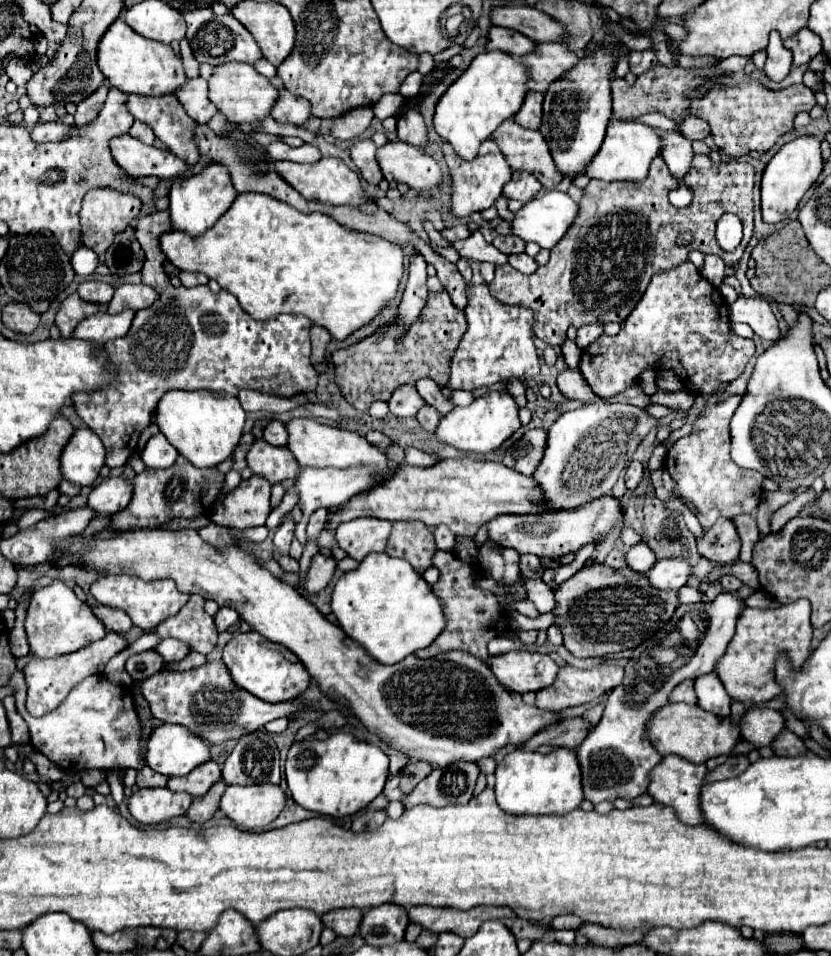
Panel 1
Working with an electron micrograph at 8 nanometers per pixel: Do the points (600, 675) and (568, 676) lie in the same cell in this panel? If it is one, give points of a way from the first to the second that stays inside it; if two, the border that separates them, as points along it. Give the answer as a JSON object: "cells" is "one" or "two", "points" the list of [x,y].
{"cells":"one","points":[[584,679]]}

